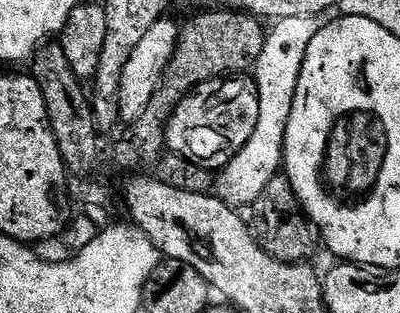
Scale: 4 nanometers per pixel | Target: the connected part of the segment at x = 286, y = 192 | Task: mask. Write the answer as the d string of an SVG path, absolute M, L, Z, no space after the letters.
M272 177L262 190L262 195L254 199L250 213L252 238L258 243L258 247L262 247L262 251L266 251L266 255L270 255L275 261L299 265L309 260L308 256L315 251L316 245L318 249L318 230L300 208L300 200L293 193L287 177Z

